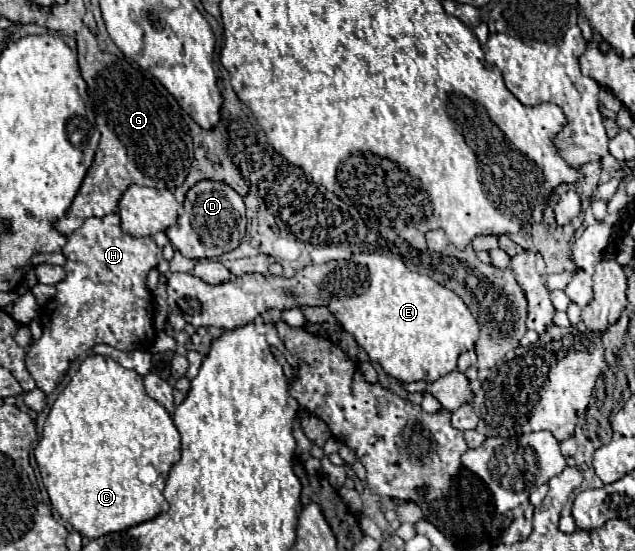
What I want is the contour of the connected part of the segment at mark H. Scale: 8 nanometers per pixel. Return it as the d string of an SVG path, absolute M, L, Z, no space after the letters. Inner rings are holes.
M109 213L101 219L97 217L85 219L83 225L75 229L71 237L67 237L63 255L67 257L65 279L55 285L57 295L45 307L41 307L43 335L41 339L31 343L25 357L27 371L33 375L37 387L47 395L65 377L69 363L77 359L81 353L89 351L93 345L107 343L121 351L131 351L135 347L141 347L141 351L149 351L157 335L153 327L153 315L155 315L153 297L151 291L145 287L145 277L149 269L153 269L161 259L161 249L157 247L153 237L127 235L119 225L119 217L115 213Z

